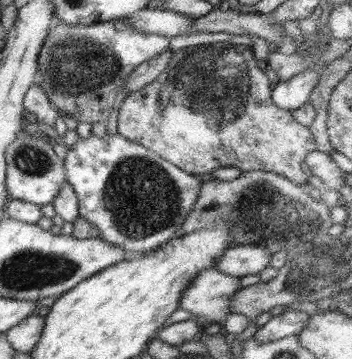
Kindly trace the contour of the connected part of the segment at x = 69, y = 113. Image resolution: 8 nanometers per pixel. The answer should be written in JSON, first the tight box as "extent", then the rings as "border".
{"extent":[37,19,169,124],"border":[[[111,19],[102,23],[83,25],[60,24],[50,27],[41,50],[37,53],[37,81],[49,103],[59,114],[87,124],[108,122],[109,113],[123,103],[126,94],[119,92],[119,85],[129,77],[139,64],[157,56],[168,48],[169,37],[145,34],[135,30],[127,19]]]}

